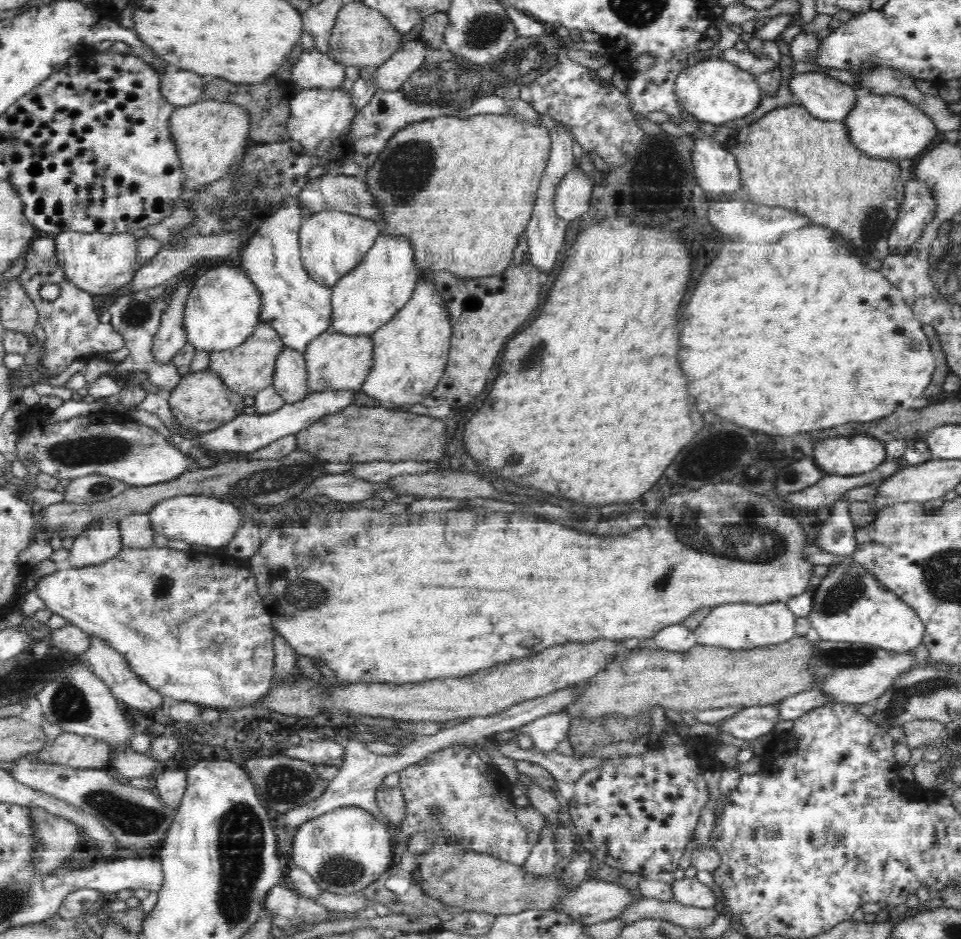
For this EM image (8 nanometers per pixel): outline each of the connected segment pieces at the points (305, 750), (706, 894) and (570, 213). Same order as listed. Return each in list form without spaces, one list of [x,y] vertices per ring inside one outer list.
[[[318,739],[317,741],[300,742],[296,746],[297,760],[304,760],[314,765],[331,765],[334,767],[341,766],[341,754],[343,748],[339,743],[328,739]]]
[[[696,877],[674,881],[672,884],[674,899],[686,906],[701,906],[702,908],[720,907],[722,900],[716,892],[700,882]]]
[[[575,166],[566,171],[556,184],[554,206],[557,215],[567,221],[572,221],[588,211],[590,205],[592,178]]]

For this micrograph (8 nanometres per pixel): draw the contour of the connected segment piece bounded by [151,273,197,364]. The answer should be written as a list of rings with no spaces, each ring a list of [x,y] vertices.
[[[179,273],[169,285],[162,285],[164,292],[159,305],[162,314],[151,343],[152,356],[158,362],[172,364],[171,359],[187,342],[188,333],[184,328],[185,308],[196,279],[192,274],[185,276]]]

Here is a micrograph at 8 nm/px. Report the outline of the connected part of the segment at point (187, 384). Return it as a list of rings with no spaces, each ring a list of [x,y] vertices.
[[[208,367],[202,371],[186,373],[168,400],[172,415],[180,425],[207,433],[244,413],[244,398],[245,396],[228,388],[224,379]]]

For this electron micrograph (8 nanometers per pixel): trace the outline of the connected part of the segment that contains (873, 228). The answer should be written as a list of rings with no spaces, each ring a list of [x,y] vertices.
[[[799,102],[778,106],[758,120],[743,128],[714,126],[708,122],[698,122],[696,126],[706,138],[718,140],[724,148],[734,152],[740,162],[743,176],[743,193],[746,200],[760,204],[788,206],[796,212],[804,212],[814,224],[824,224],[838,230],[843,238],[850,240],[860,254],[872,254],[874,258],[884,258],[889,254],[888,237],[899,208],[905,198],[905,181],[900,174],[898,162],[891,159],[870,157],[850,137],[850,129],[845,121],[820,120]]]

